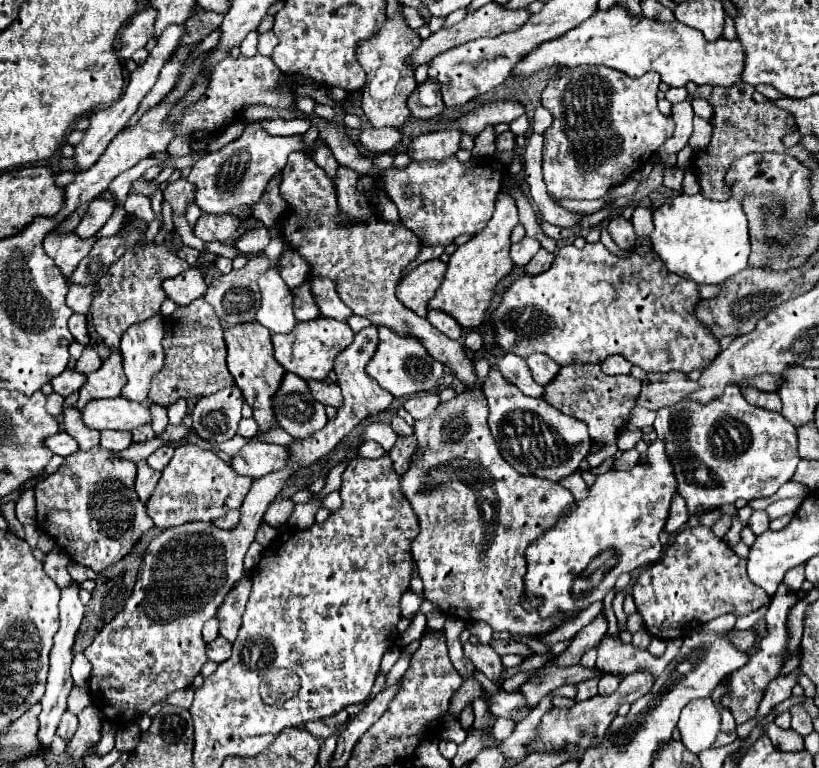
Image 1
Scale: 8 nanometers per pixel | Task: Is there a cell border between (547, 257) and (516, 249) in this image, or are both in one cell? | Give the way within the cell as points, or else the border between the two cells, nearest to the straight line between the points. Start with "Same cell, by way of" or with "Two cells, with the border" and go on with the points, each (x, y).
Two cells, with the border (523, 269), (531, 261), (531, 258), (533, 258), (533, 256), (535, 256), (535, 254), (539, 252), (540, 247)

